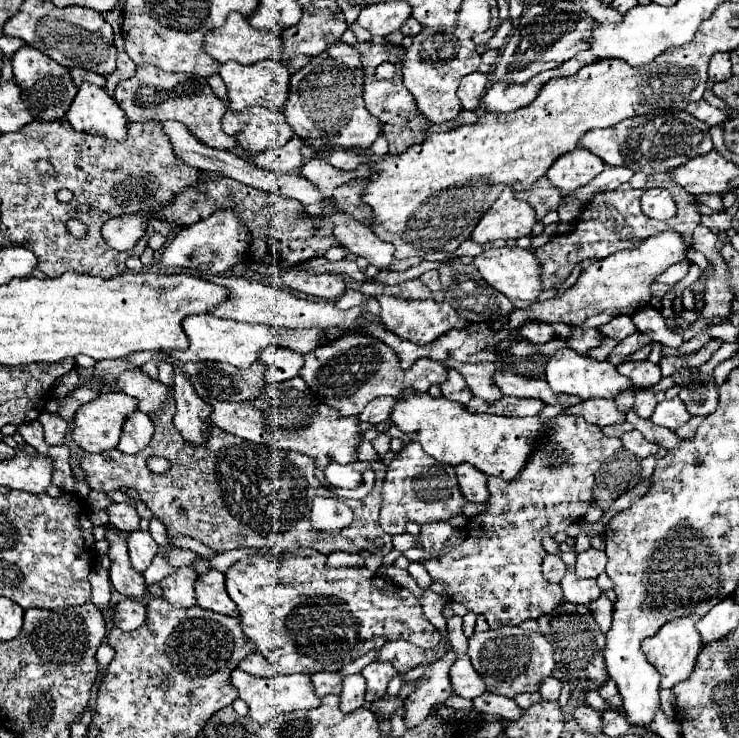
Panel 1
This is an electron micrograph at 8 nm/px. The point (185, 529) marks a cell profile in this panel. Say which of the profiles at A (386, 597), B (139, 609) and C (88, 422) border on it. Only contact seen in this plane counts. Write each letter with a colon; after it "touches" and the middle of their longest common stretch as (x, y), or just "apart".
A: touches (307, 546)
B: apart
C: touches (100, 451)

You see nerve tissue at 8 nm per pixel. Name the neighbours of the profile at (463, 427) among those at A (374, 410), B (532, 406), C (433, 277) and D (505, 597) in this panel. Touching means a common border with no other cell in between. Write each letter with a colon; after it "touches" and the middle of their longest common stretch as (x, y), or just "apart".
A: touches (392, 408)
B: touches (499, 414)
C: apart
D: touches (526, 459)

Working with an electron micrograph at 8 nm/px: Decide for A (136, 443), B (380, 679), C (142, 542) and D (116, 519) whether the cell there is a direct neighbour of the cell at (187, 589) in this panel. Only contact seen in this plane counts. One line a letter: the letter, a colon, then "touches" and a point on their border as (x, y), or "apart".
A: apart
B: apart
C: apart
D: apart

